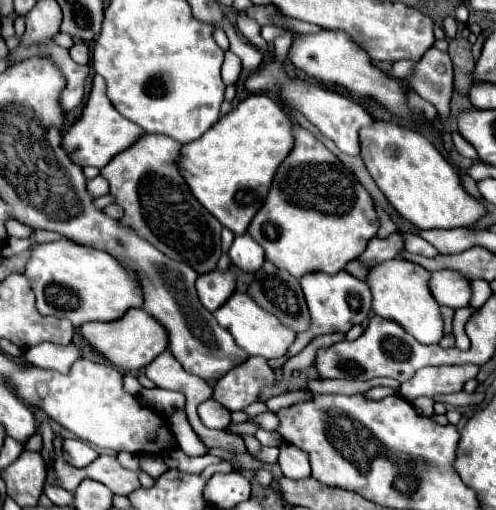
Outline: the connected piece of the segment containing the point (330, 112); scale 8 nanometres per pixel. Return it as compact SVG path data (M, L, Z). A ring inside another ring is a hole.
M286 30L284 34L280 34L274 40L274 54L276 54L278 60L272 62L272 64L268 64L262 70L250 74L250 78L246 80L246 88L252 90L252 92L256 92L256 90L274 90L280 98L284 98L284 102L288 102L294 108L298 108L326 138L330 138L338 146L338 150L342 154L360 156L360 138L358 138L358 132L360 132L362 126L372 124L374 118L356 100L352 100L350 96L344 96L344 94L338 94L338 92L326 90L326 88L318 88L318 86L308 86L304 82L288 78L286 72L282 70L280 60L290 50L290 40L292 40L292 32L290 30Z

